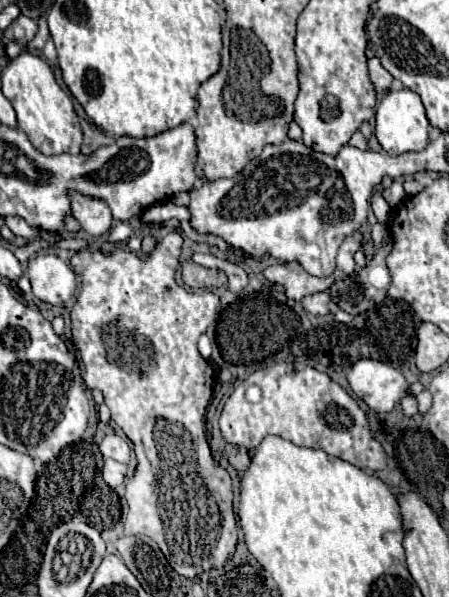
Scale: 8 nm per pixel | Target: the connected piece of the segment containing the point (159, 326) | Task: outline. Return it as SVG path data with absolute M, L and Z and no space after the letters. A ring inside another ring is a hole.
M172 230L164 236L148 260L140 260L134 252L114 250L110 256L96 252L76 252L72 270L82 278L82 288L70 312L74 344L84 364L84 382L88 388L100 388L104 402L112 412L112 420L132 440L138 456L134 478L126 484L126 500L130 506L126 536L150 536L164 552L170 566L184 578L196 578L204 568L222 568L234 554L238 528L232 510L232 480L220 468L206 440L204 414L212 398L216 372L198 352L198 338L214 322L220 298L214 292L192 294L174 280L176 260L182 250L182 234Z

